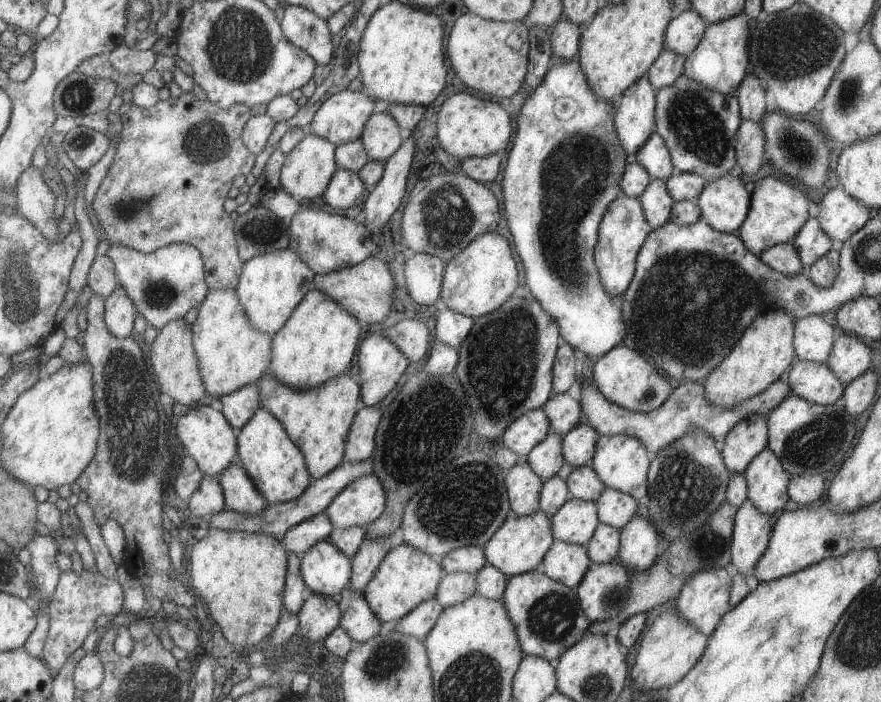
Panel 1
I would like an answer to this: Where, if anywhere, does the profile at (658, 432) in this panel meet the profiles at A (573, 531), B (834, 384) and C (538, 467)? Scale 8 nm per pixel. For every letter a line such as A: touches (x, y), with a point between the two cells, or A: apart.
A: apart
B: touches (787, 384)
C: apart

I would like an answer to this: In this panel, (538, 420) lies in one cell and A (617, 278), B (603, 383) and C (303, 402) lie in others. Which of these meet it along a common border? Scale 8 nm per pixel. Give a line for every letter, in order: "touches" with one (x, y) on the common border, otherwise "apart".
A: apart
B: apart
C: apart

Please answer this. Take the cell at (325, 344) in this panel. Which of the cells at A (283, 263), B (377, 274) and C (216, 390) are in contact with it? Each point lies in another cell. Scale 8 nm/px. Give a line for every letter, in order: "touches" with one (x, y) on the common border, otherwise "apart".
A: touches (291, 310)
B: touches (339, 304)
C: touches (270, 353)

